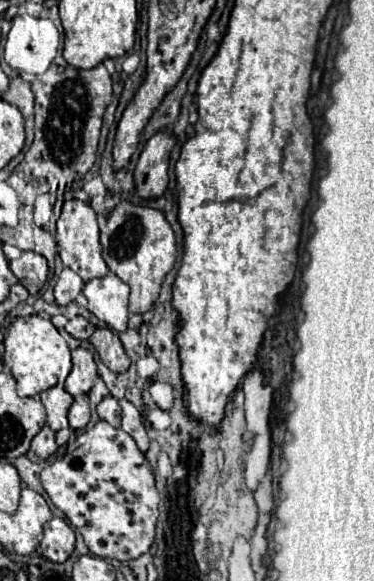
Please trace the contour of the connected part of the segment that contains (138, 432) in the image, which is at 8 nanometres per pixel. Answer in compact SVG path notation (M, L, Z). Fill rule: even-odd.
M121 399L119 403L121 403L121 409L123 409L121 429L123 429L125 433L129 433L129 435L133 437L133 441L137 443L139 451L145 453L147 447L149 447L149 437L147 437L147 433L145 433L145 425L143 425L143 421L141 421L139 409L137 409L133 403L129 403L127 399Z

